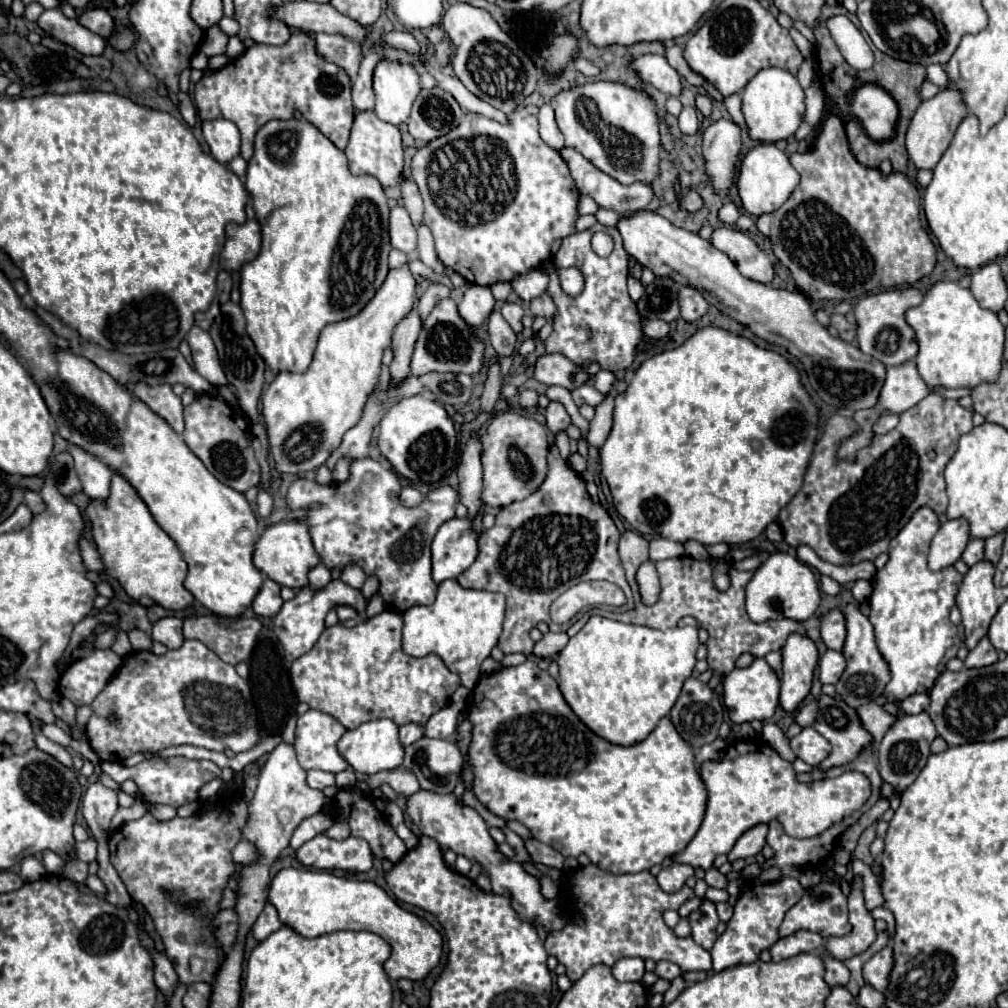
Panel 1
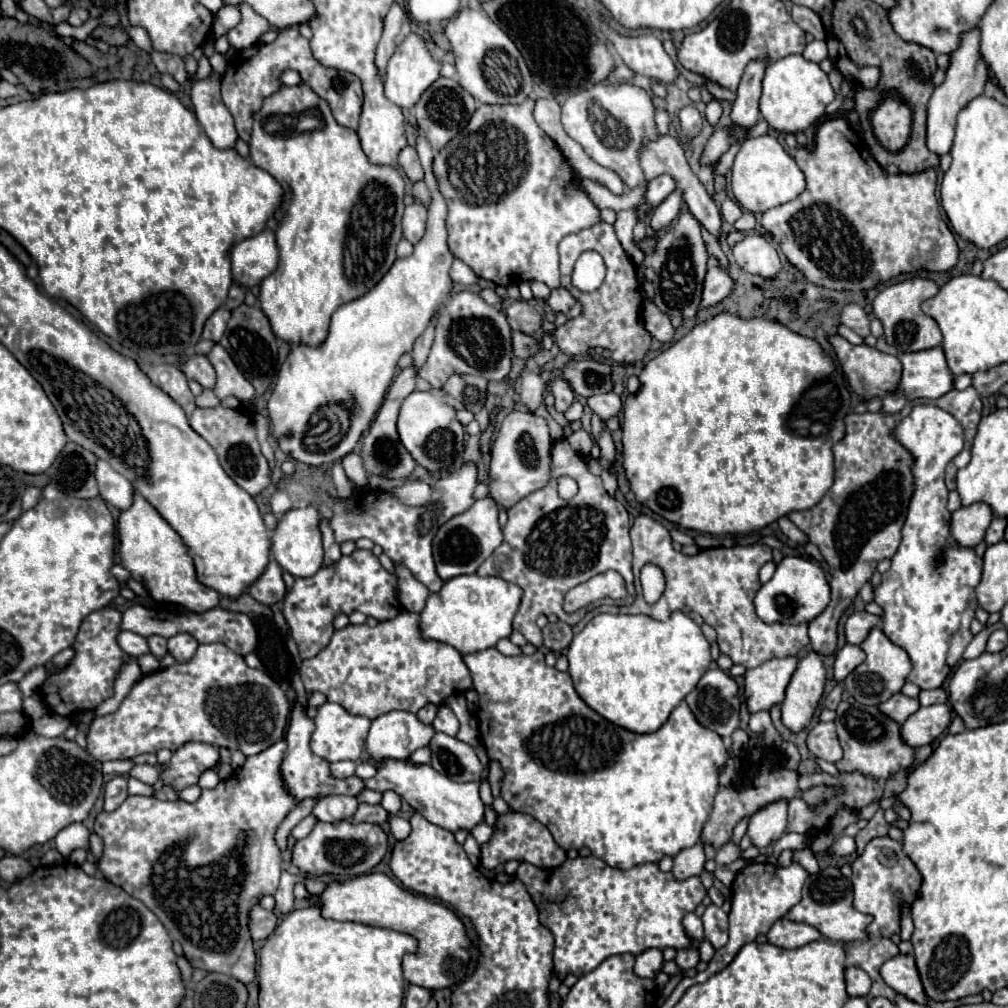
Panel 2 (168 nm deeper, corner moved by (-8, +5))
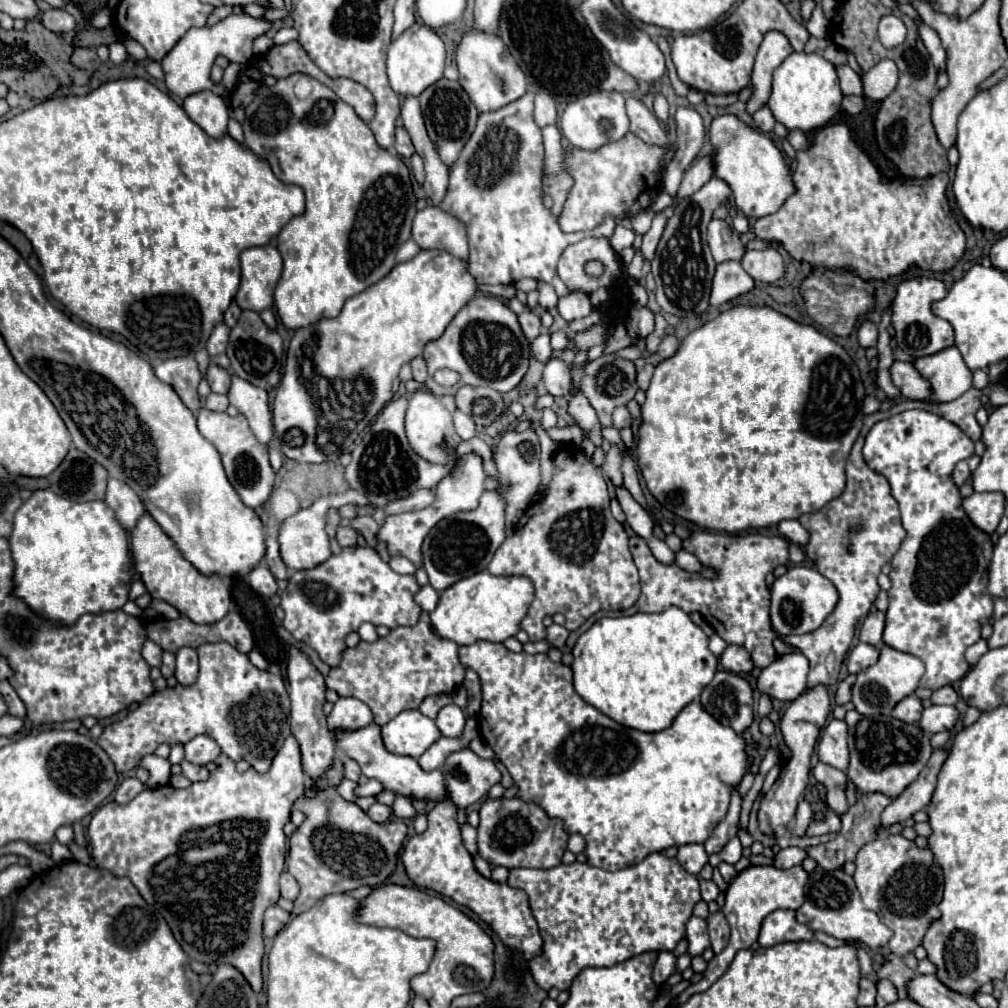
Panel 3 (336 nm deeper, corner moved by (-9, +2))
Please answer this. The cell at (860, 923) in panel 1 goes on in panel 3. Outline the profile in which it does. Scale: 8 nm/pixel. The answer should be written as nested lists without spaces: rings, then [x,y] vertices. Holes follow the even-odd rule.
[[[890,835],[866,843],[862,851],[858,851],[854,863],[854,881],[864,905],[876,911],[880,921],[894,933],[888,941],[888,949],[898,957],[912,953],[912,949],[920,945],[930,919],[938,919],[938,903],[942,899],[942,871],[934,863],[934,857],[928,849],[916,847],[914,841],[908,841],[902,835]]]

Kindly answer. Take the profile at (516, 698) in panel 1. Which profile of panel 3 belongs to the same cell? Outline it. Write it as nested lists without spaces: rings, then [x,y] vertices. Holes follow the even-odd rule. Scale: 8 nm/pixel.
[[[478,641],[474,645],[460,647],[460,663],[464,667],[476,671],[478,677],[480,677],[480,683],[482,683],[482,709],[480,709],[480,715],[478,715],[480,735],[488,743],[488,747],[496,753],[496,759],[500,759],[506,765],[506,769],[510,771],[510,775],[514,779],[514,785],[518,787],[516,797],[520,801],[524,801],[524,803],[540,805],[546,811],[548,817],[562,819],[564,831],[568,835],[580,833],[586,839],[584,853],[588,857],[588,863],[594,865],[594,867],[600,867],[600,869],[606,869],[606,871],[618,871],[618,869],[624,869],[624,867],[640,863],[650,853],[666,851],[668,847],[680,847],[680,845],[686,845],[686,843],[704,843],[708,839],[708,835],[712,833],[712,829],[718,825],[718,821],[724,819],[724,815],[728,811],[728,803],[730,803],[730,791],[740,781],[740,777],[730,781],[728,775],[732,771],[748,771],[748,767],[750,767],[748,757],[744,753],[744,739],[738,733],[730,731],[730,727],[722,727],[712,715],[702,711],[702,705],[698,701],[688,703],[678,713],[678,717],[674,719],[674,723],[668,729],[658,731],[658,733],[642,733],[642,731],[618,725],[616,721],[612,721],[610,717],[602,715],[592,705],[584,703],[582,697],[574,691],[572,669],[562,665],[562,663],[550,661],[546,653],[538,653],[538,655],[512,653],[512,651],[506,651],[506,647],[502,643]]]

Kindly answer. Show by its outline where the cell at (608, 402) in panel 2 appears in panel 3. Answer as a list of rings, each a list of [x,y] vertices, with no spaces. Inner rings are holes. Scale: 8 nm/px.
[[[624,405],[616,407],[612,417],[614,417],[614,427],[616,429],[622,429],[622,427],[628,427],[630,425],[630,413],[628,413],[628,409]]]

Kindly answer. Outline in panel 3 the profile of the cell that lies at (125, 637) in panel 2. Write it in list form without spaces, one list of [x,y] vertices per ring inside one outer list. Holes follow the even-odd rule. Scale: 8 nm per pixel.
[[[146,639],[144,645],[142,645],[142,657],[144,657],[144,661],[150,667],[160,667],[160,655],[162,655],[162,649],[156,643],[152,643],[150,639]]]

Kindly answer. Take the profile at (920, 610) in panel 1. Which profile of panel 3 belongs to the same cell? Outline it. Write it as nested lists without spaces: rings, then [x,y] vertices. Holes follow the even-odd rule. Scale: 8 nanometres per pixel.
[[[914,409],[876,423],[866,435],[862,453],[870,469],[886,475],[902,511],[902,525],[908,533],[898,553],[892,557],[892,587],[888,591],[890,607],[886,611],[884,643],[892,649],[916,655],[926,665],[920,687],[936,691],[966,675],[970,665],[964,659],[964,651],[980,639],[980,627],[992,617],[992,599],[986,595],[992,541],[990,535],[978,531],[962,511],[958,487],[950,477],[954,465],[974,453],[974,443],[948,419],[924,409]]]

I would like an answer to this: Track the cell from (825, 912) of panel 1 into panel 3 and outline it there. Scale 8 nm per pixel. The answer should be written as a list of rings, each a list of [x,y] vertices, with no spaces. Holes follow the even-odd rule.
[[[816,867],[808,881],[806,881],[806,899],[802,903],[802,907],[796,911],[796,919],[804,925],[808,925],[812,931],[824,931],[826,935],[832,935],[836,939],[854,939],[864,943],[870,949],[878,949],[884,947],[892,935],[892,931],[880,923],[878,915],[874,911],[868,911],[862,905],[860,893],[854,885],[854,879],[850,875],[846,875],[842,869],[834,869],[834,871],[826,871],[822,867]]]

